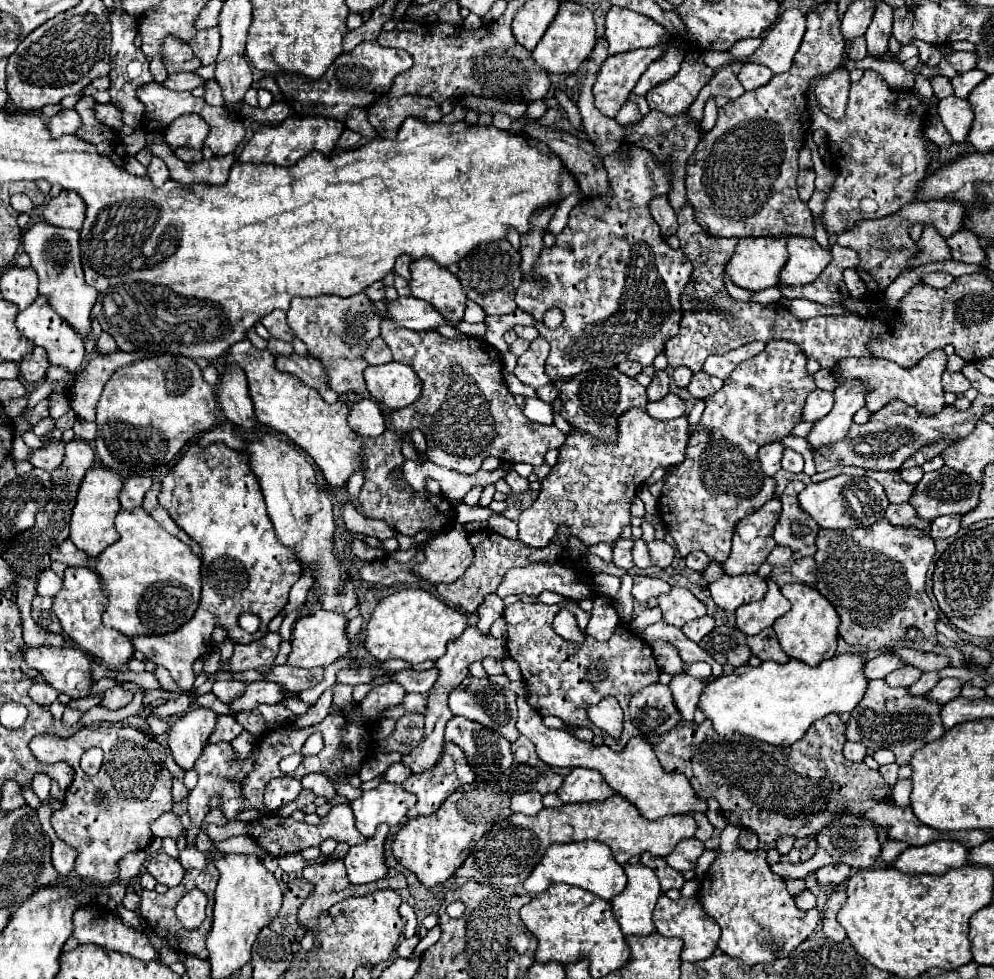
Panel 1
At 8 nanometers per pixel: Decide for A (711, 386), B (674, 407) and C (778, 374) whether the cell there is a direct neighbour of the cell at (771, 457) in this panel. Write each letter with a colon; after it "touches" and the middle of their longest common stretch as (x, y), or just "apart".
A: apart
B: apart
C: touches (758, 459)

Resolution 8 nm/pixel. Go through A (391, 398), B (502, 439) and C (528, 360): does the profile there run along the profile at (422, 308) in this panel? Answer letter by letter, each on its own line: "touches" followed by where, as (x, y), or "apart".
A: apart
B: touches (409, 328)
C: apart

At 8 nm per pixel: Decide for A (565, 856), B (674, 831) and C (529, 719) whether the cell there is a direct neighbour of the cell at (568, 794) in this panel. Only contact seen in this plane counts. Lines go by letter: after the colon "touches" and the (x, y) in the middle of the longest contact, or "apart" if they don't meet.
A: apart
B: touches (588, 801)
C: touches (599, 773)

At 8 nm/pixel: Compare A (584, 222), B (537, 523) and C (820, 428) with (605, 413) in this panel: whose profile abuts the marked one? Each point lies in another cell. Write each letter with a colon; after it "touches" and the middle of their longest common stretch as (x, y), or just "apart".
A: touches (584, 371)
B: touches (616, 427)
C: apart

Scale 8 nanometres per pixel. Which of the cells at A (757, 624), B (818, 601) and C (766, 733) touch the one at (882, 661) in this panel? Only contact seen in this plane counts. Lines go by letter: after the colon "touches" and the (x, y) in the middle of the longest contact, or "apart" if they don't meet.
A: apart
B: apart
C: touches (863, 672)

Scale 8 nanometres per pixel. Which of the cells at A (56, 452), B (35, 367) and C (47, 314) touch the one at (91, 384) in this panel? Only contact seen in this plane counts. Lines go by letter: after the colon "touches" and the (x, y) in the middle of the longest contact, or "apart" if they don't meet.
A: apart
B: apart
C: touches (81, 367)

